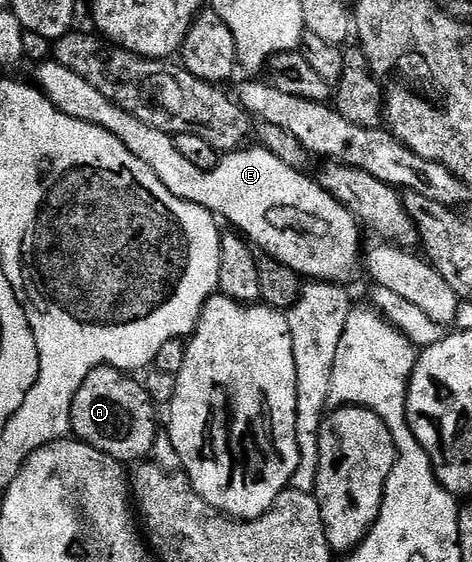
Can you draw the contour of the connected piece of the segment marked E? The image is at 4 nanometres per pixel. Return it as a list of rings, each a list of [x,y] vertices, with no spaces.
[[[46,60],[37,70],[35,85],[57,109],[62,110],[67,116],[109,130],[119,141],[124,143],[130,152],[139,156],[156,172],[156,175],[163,180],[163,184],[172,194],[191,204],[199,204],[204,210],[212,212],[218,219],[224,220],[226,218],[233,225],[230,227],[244,235],[258,251],[269,254],[276,262],[287,264],[296,274],[301,275],[302,279],[345,284],[348,283],[348,278],[356,276],[360,266],[362,269],[362,227],[359,225],[359,219],[343,203],[331,197],[323,189],[320,181],[314,180],[310,175],[300,174],[295,168],[288,167],[271,152],[262,148],[234,150],[226,153],[213,170],[204,171],[191,164],[191,161],[187,160],[182,152],[179,152],[179,148],[174,142],[174,135],[159,132],[143,120],[131,116],[131,112],[127,112],[116,106],[111,100],[107,100],[107,96],[103,96],[103,92],[99,92],[99,88],[87,84],[87,80],[83,80],[83,76],[75,76],[75,72],[71,72],[71,68],[63,68],[63,64]]]

